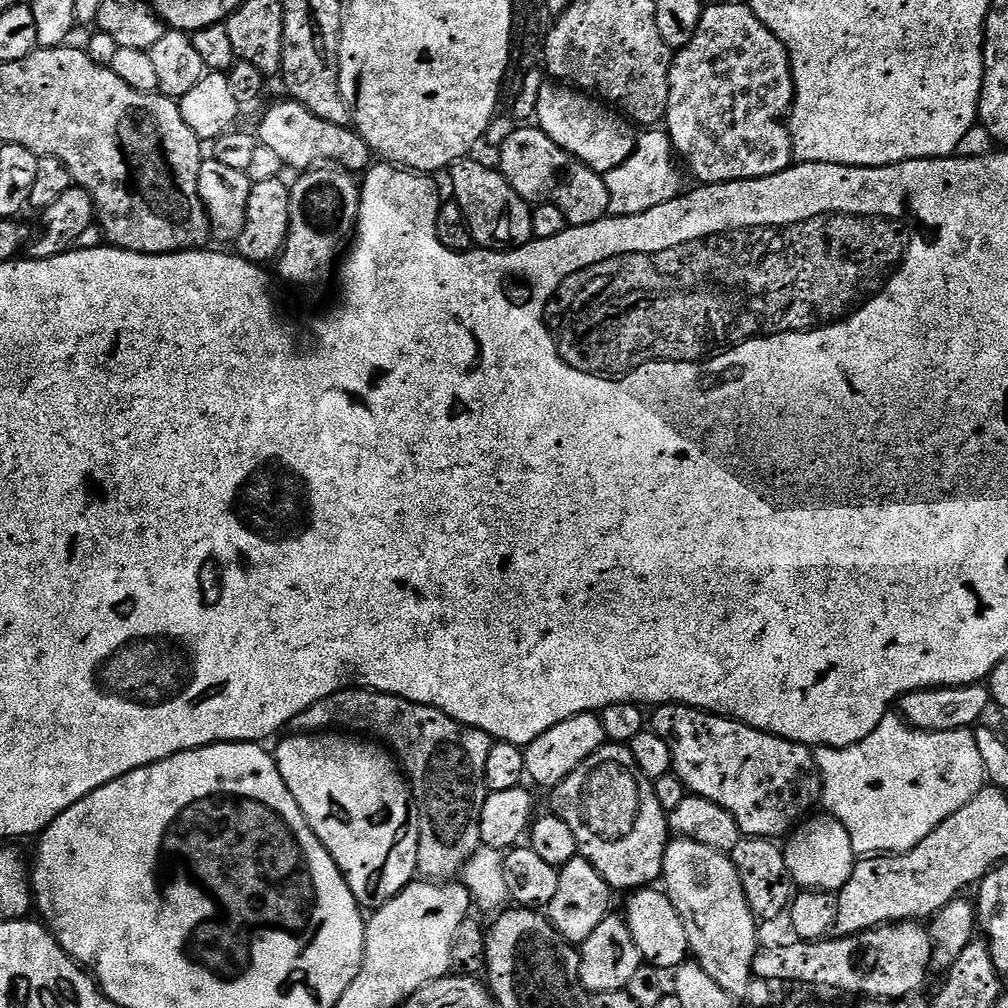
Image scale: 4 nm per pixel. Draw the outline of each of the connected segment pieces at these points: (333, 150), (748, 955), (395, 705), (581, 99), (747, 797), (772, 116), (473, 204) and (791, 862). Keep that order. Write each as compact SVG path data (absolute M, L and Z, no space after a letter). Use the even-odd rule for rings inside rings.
M284 98L281 104L269 106L268 113L260 120L258 140L259 143L272 147L289 169L311 170L325 162L331 162L353 174L363 174L374 160L372 148L361 138L359 132L351 127L343 128L334 126L334 122L326 122L326 118L310 114L306 106L291 98Z
M673 839L664 852L662 888L663 891L668 893L674 910L678 910L678 918L682 918L682 926L686 926L686 938L688 939L688 946L695 963L700 964L702 970L706 970L706 974L710 974L710 978L714 978L714 982L718 982L718 986L722 986L722 990L726 990L728 996L743 998L746 990L750 986L750 982L754 979L752 975L752 963L758 951L758 943L756 944L756 927L758 927L758 921L749 910L748 903L746 902L746 894L742 890L742 882L738 878L738 872L732 864L731 855L714 850L710 846L702 846L700 842L694 842L693 840Z
M344 688L340 692L330 694L326 698L322 698L322 702L314 702L314 706L302 710L302 714L298 714L292 719L290 728L296 734L324 734L329 730L355 730L357 733L367 734L369 737L383 742L391 749L412 789L412 799L418 814L418 862L416 863L416 871L425 881L448 882L459 877L463 873L464 863L482 847L480 843L480 811L484 805L484 799L489 794L488 789L484 787L484 775L486 774L486 758L490 754L490 746L494 742L492 737L487 736L482 730L471 728L468 724L460 724L437 708L422 706L418 702L410 702L406 698L392 696L388 692L374 692L370 688Z
M545 82L542 86L534 120L562 150L601 174L622 166L636 149L637 129L621 113L589 93L560 82Z
M661 704L653 712L656 713L650 716L651 731L657 732L662 742L670 746L676 777L691 795L706 798L732 814L745 837L787 837L813 811L811 808L821 803L820 768L816 764L816 753L809 745L751 728L729 716L689 708L686 704Z
M709 3L698 22L698 30L694 30L694 38L672 57L666 131L676 154L688 162L701 185L782 174L794 164L788 117L795 97L796 83L792 80L786 46L752 13L751 7L747 3Z
M457 160L450 169L452 192L456 204L462 206L466 222L470 226L473 241L484 250L520 248L533 239L532 208L510 186L508 179L495 167L487 168L480 160Z
M827 814L815 816L805 819L787 837L783 845L786 870L797 889L836 894L848 881L858 857L854 846L850 846L850 834L846 834L846 826L842 826L842 822Z

